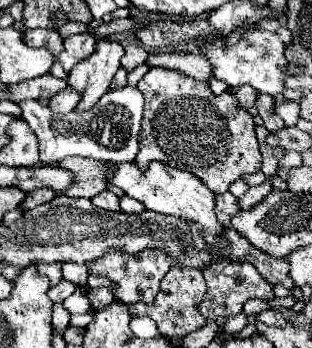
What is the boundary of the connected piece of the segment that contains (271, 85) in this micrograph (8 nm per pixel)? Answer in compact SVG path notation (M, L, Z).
M241 28L235 30L239 32L239 40L235 44L227 46L227 36L223 36L223 38L215 38L211 46L203 50L203 56L213 68L213 76L217 80L223 80L229 88L249 84L263 94L271 94L271 96L281 94L285 88L283 80L289 76L285 70L281 70L281 66L285 64L285 56L283 56L285 44L281 42L281 38L275 32L265 32L265 30L241 30Z

